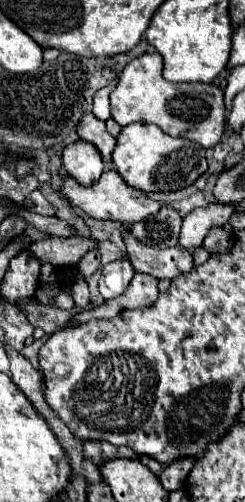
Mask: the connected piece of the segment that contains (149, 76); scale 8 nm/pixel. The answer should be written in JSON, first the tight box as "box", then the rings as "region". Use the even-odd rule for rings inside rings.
{"box":[111,52,227,148],"region":[[[147,52],[131,60],[121,72],[117,88],[111,92],[111,116],[121,126],[151,122],[163,132],[189,138],[203,148],[219,144],[227,126],[225,114],[223,90],[217,84],[171,84],[163,80],[163,58],[157,52]]]}

